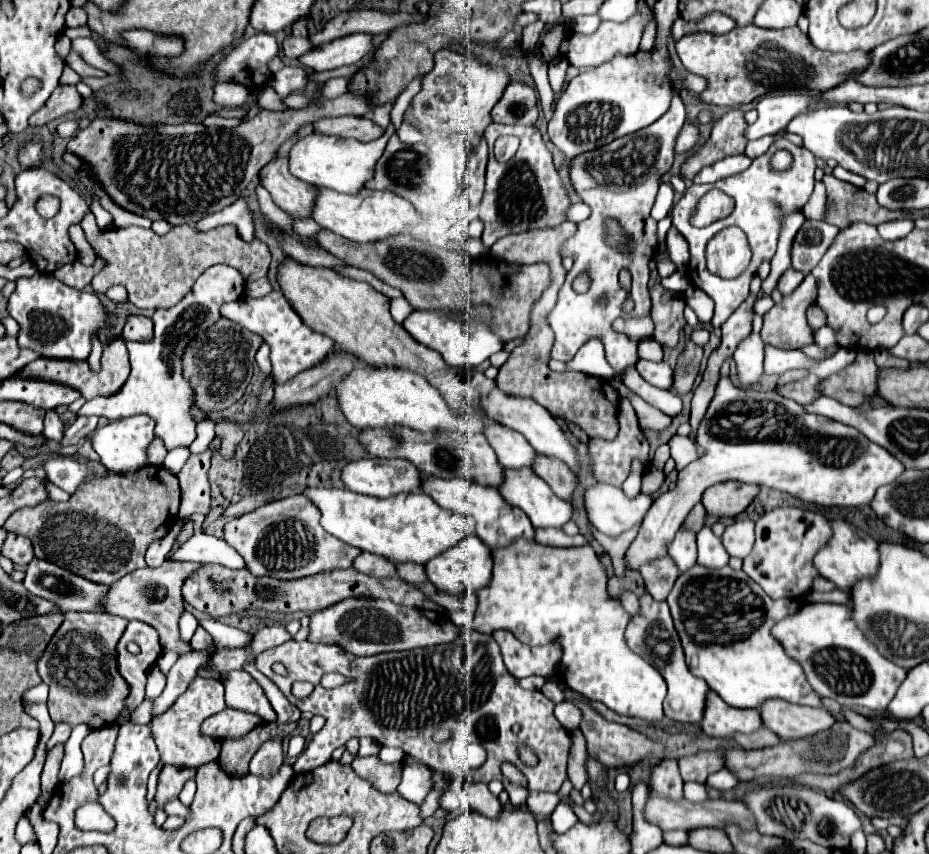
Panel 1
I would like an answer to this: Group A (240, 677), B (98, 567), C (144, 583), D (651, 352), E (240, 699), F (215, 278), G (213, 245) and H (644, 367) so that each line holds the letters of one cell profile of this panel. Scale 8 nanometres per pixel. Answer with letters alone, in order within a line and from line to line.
A E
B
C
D
F
G
H

